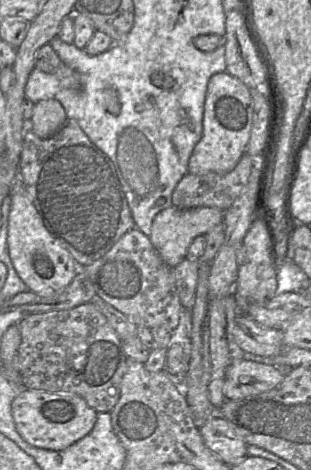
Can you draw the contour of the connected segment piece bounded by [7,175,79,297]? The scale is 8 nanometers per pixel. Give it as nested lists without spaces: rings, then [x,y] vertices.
[[[19,175],[14,179],[8,196],[11,208],[8,217],[7,244],[13,266],[28,287],[28,292],[42,297],[53,296],[65,289],[74,279],[79,269],[77,262],[45,227]]]

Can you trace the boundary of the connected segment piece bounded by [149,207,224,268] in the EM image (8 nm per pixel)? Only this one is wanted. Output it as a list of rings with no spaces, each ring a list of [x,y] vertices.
[[[171,207],[155,216],[149,239],[163,262],[169,268],[174,268],[184,260],[188,247],[195,237],[205,235],[214,226],[223,224],[223,220],[224,212],[216,208],[177,209]]]

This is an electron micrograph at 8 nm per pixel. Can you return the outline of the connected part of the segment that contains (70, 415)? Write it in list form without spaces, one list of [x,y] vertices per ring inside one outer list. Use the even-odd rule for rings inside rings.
[[[21,389],[12,402],[12,416],[18,433],[30,445],[46,450],[62,451],[87,436],[97,415],[82,397],[72,393]]]

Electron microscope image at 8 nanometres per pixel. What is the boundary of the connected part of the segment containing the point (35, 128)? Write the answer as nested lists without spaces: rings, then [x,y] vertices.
[[[48,99],[33,105],[29,126],[37,137],[48,139],[58,133],[67,121],[68,118],[61,103]]]

